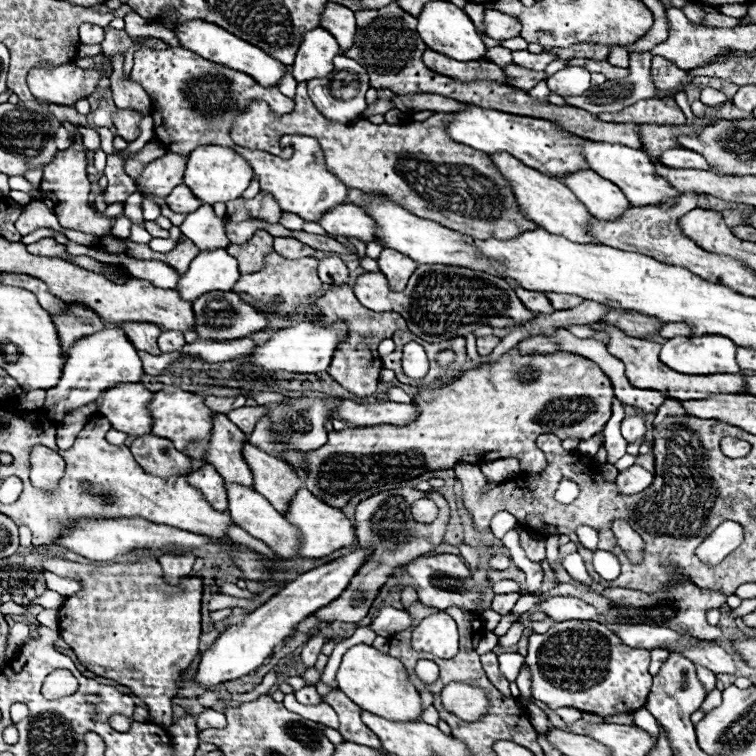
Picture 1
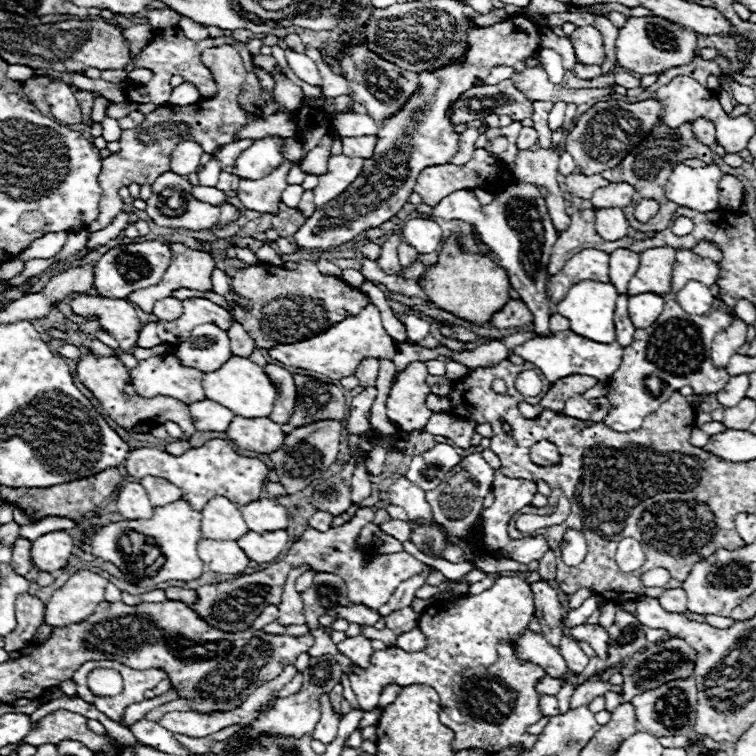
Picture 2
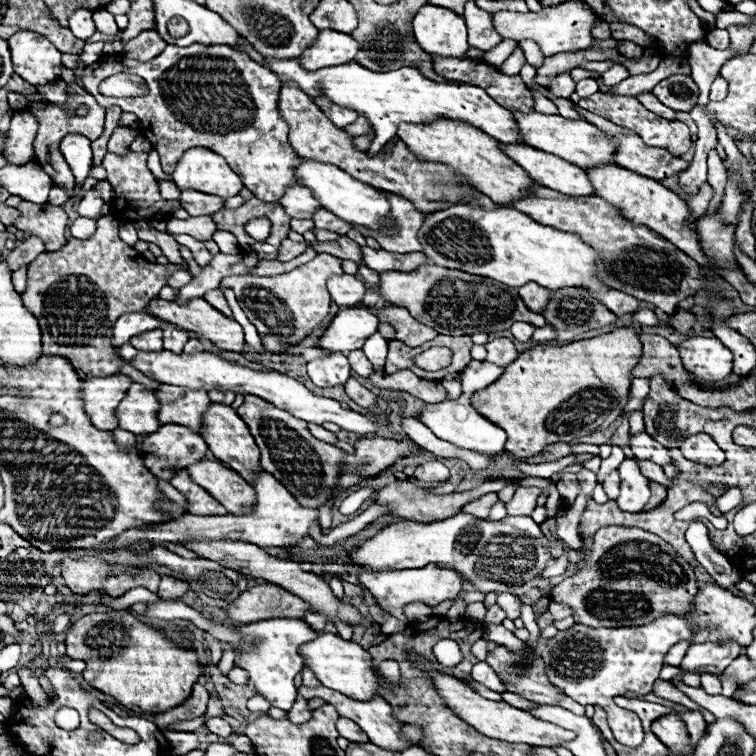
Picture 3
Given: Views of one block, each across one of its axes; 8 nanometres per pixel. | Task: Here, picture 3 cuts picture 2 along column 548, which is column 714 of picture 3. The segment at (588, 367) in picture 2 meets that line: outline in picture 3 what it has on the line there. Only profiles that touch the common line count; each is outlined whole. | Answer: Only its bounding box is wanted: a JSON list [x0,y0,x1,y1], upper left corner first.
[676,336,732,380]

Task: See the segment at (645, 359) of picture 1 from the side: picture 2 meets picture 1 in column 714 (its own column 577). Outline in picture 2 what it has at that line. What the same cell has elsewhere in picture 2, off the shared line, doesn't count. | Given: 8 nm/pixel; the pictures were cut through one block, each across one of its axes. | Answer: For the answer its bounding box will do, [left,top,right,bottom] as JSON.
[538,376,598,412]

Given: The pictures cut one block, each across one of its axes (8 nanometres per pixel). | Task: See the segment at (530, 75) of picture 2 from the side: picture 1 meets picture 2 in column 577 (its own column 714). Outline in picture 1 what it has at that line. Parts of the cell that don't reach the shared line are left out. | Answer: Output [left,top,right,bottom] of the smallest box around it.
[700,88,728,106]

